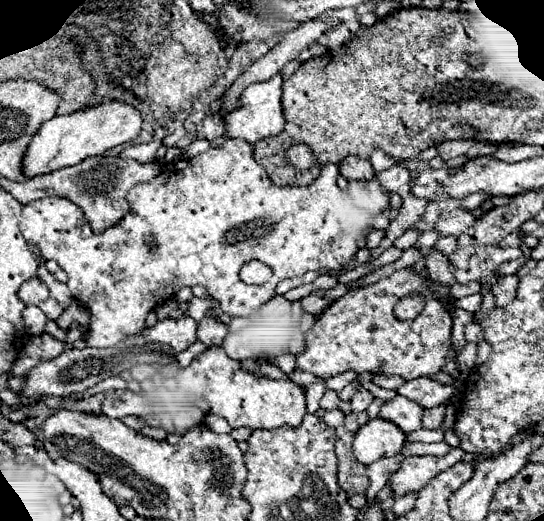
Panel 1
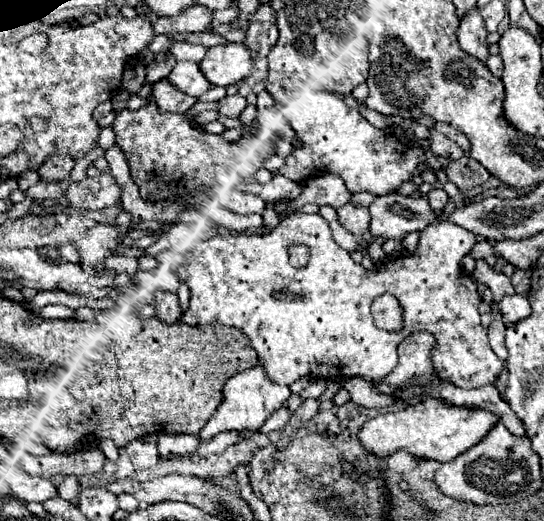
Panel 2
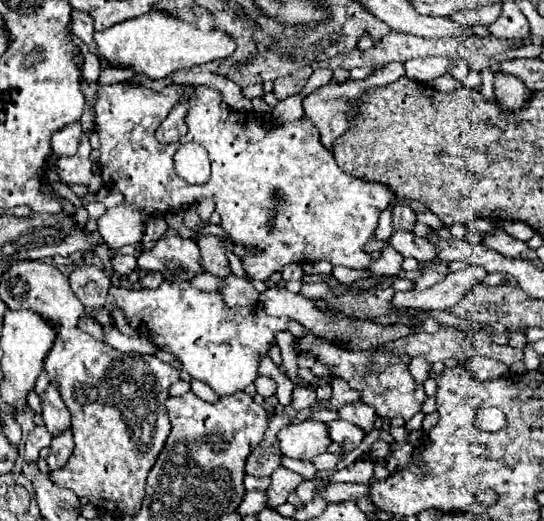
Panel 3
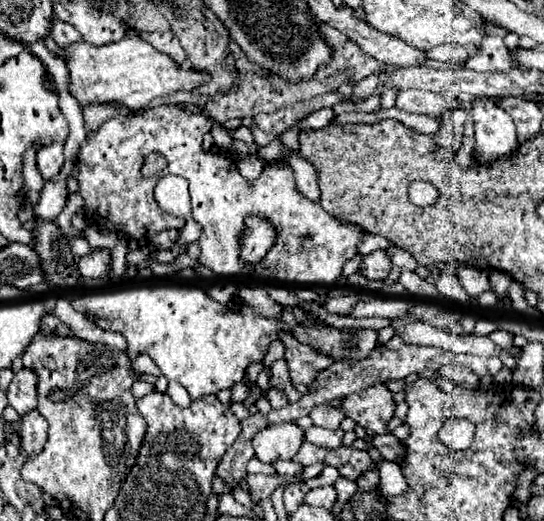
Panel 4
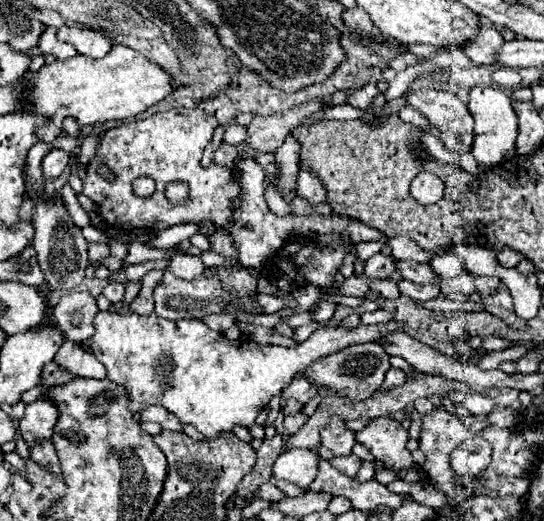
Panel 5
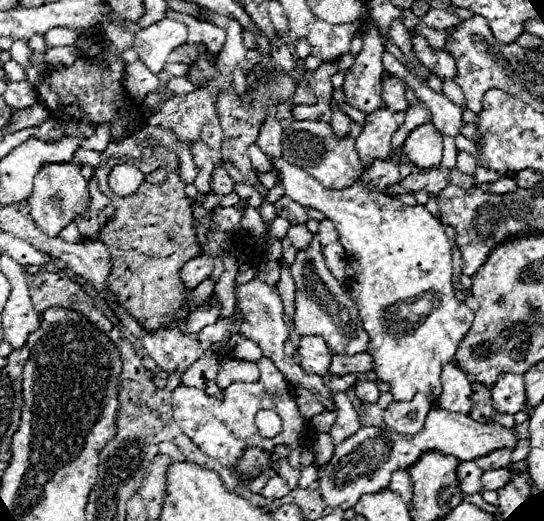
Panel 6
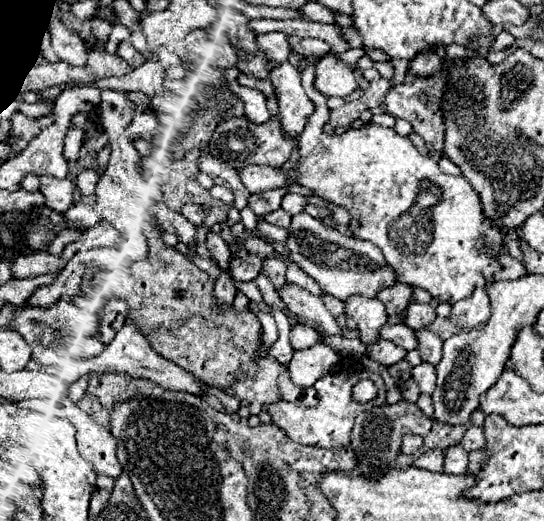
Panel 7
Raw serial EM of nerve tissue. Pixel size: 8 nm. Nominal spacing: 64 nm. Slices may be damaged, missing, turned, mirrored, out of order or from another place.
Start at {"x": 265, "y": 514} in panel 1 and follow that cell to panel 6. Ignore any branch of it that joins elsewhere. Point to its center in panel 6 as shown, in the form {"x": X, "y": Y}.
{"x": 482, "y": 221}

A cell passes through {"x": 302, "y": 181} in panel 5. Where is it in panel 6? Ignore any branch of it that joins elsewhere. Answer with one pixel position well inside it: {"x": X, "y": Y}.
{"x": 192, "y": 273}

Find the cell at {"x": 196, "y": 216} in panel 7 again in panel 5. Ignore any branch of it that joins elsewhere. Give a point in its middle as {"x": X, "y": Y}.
{"x": 381, "y": 266}

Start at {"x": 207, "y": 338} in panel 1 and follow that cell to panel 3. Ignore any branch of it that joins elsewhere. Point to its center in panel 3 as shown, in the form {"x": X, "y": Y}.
{"x": 213, "y": 261}

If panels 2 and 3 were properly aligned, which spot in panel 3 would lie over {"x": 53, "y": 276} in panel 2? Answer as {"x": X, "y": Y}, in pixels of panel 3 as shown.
{"x": 508, "y": 266}

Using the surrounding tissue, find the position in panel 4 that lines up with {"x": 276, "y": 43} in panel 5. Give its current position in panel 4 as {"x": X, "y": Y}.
{"x": 277, "y": 41}

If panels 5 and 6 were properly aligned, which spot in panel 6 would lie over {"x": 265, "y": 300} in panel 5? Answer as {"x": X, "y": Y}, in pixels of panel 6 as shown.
{"x": 302, "y": 260}

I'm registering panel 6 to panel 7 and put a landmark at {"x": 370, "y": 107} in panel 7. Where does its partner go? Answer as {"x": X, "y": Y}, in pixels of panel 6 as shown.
{"x": 433, "y": 193}

